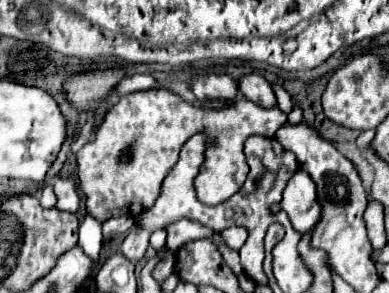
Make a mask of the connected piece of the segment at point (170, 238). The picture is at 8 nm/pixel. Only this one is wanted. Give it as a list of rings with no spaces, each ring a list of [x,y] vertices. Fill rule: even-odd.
[[[179,220],[177,224],[171,224],[167,228],[167,246],[169,248],[181,248],[189,240],[197,238],[211,238],[213,232],[205,232],[203,228],[197,228],[197,224],[191,224],[189,220]]]

